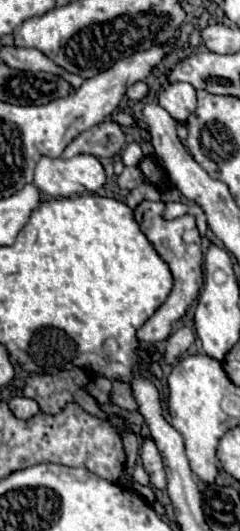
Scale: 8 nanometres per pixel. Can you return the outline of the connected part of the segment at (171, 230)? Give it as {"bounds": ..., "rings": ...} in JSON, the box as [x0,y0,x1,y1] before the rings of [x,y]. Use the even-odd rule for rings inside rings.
{"bounds":[135,201,203,343],"rings":[[[143,201],[137,205],[135,209],[135,221],[139,223],[141,231],[147,235],[147,239],[153,243],[153,247],[157,249],[159,257],[169,265],[171,273],[173,273],[173,289],[171,295],[167,297],[167,301],[155,311],[155,315],[137,331],[139,341],[145,343],[155,343],[155,341],[163,341],[167,339],[167,331],[171,329],[171,323],[179,321],[189,307],[193,305],[193,301],[197,299],[197,293],[203,287],[203,251],[201,251],[201,237],[195,225],[195,217],[191,215],[183,215],[177,219],[165,219],[165,203],[163,201]]]}

